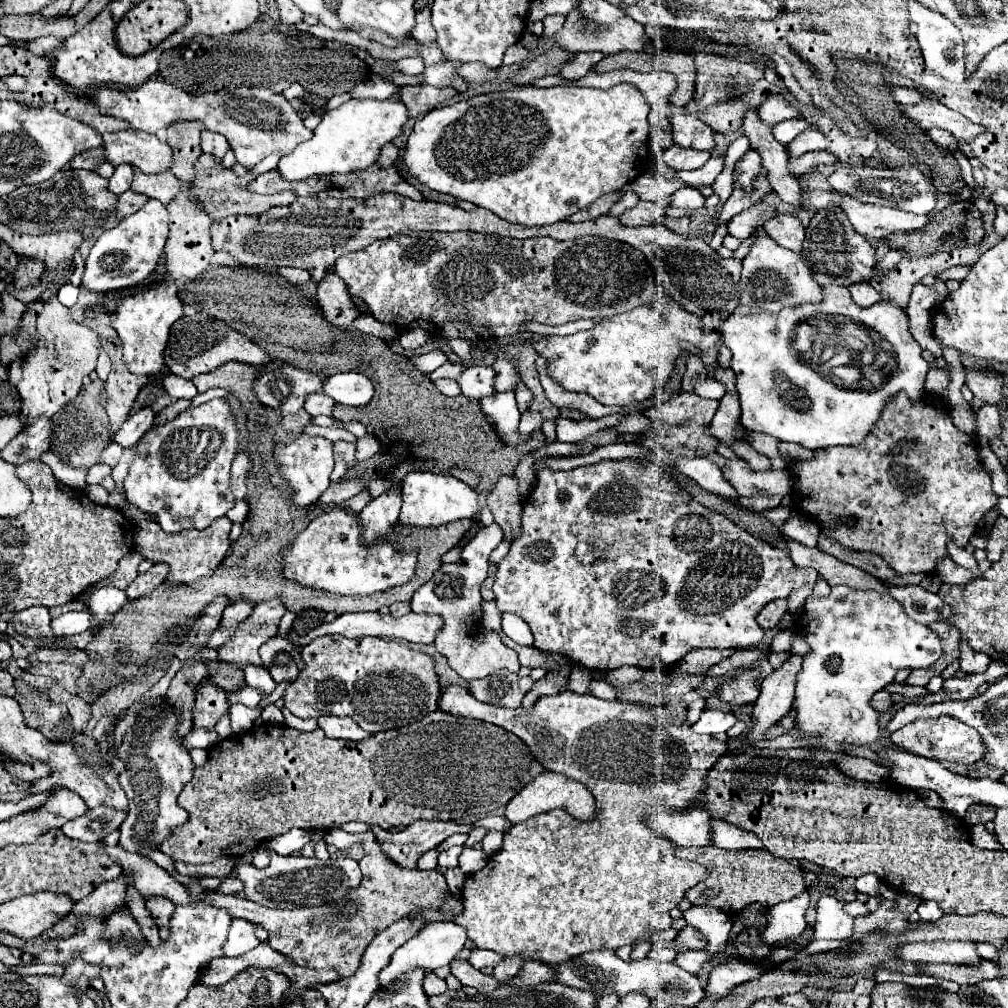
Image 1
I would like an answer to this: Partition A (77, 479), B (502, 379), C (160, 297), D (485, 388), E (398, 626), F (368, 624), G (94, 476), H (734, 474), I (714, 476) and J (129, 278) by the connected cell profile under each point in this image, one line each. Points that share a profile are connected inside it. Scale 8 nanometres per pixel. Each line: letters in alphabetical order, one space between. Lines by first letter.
A
B
C
D
E F
G
H
I
J

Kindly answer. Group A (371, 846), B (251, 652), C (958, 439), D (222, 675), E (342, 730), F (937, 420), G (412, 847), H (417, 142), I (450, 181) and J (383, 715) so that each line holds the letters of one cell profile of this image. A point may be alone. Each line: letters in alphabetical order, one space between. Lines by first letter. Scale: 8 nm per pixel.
A
B
C F
D
E
G
H I
J

